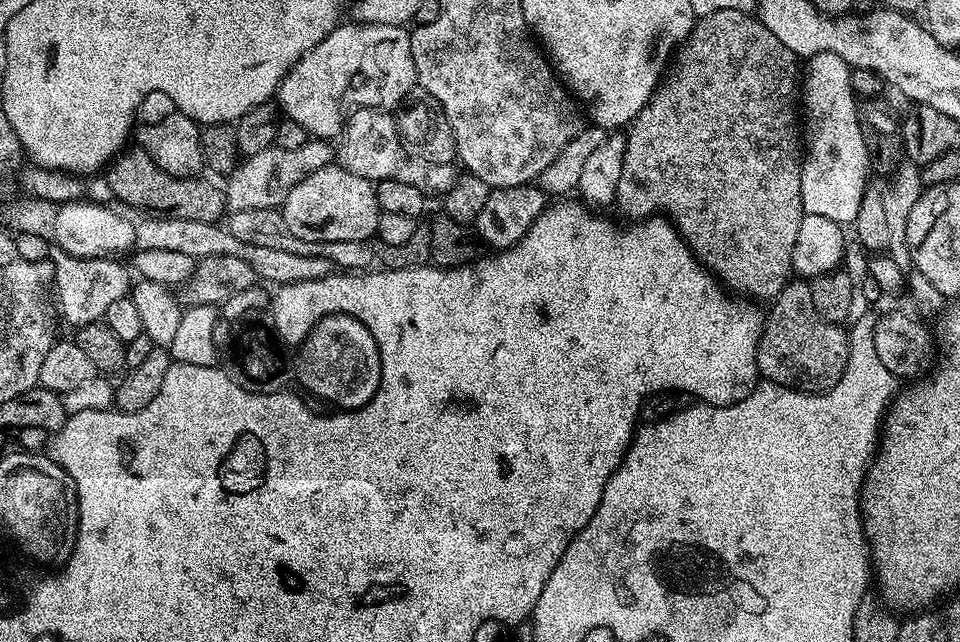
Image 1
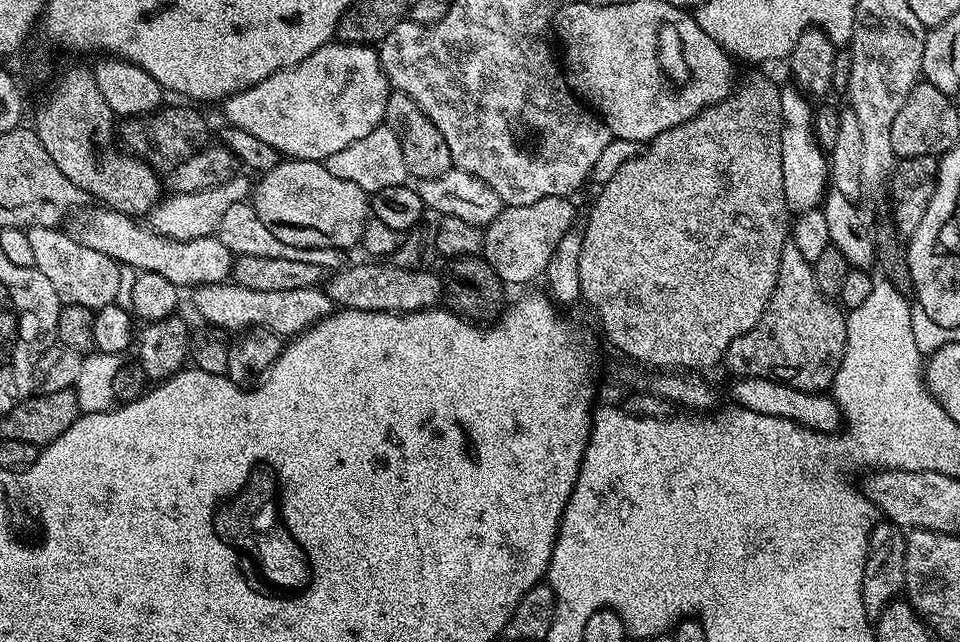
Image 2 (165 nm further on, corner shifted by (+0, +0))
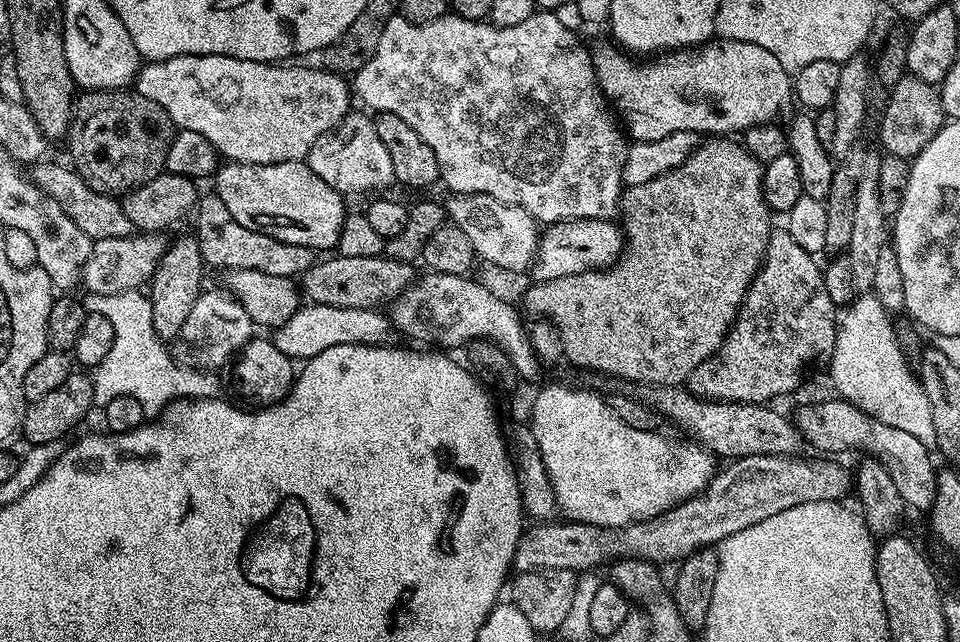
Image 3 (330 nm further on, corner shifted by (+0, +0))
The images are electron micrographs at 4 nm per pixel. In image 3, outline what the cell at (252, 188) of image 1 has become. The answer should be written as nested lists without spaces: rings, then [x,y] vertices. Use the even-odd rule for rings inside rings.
[[[146,232],[126,238],[102,238],[95,241],[90,250],[90,258],[86,258],[86,266],[80,275],[82,288],[85,288],[83,291],[93,296],[109,296],[131,292],[147,285],[156,273],[156,267],[164,253],[164,238],[155,232]]]

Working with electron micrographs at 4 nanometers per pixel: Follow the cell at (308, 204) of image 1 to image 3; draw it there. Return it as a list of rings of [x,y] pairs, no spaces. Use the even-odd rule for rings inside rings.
[[[291,160],[277,164],[237,164],[221,163],[214,177],[214,194],[226,202],[226,210],[238,222],[238,226],[246,226],[246,230],[258,230],[258,234],[270,234],[270,238],[278,238],[282,242],[294,242],[294,246],[306,246],[313,250],[319,248],[335,249],[340,231],[344,225],[346,209],[345,197],[334,186],[322,182],[314,170],[304,160]]]

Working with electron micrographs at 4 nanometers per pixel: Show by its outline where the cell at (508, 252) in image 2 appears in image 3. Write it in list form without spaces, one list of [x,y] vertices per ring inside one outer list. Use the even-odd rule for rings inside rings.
[[[560,220],[541,231],[530,276],[533,276],[533,281],[539,282],[566,278],[570,274],[586,274],[595,268],[610,268],[619,260],[625,247],[621,225],[612,220]]]

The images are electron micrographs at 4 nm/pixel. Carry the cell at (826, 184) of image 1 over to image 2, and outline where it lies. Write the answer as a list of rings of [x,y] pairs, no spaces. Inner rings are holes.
[[[788,82],[780,88],[782,98],[782,190],[786,194],[789,209],[797,213],[815,208],[824,199],[826,185],[830,180],[830,160],[813,127],[814,110],[810,108],[809,97],[804,95],[795,83]]]

